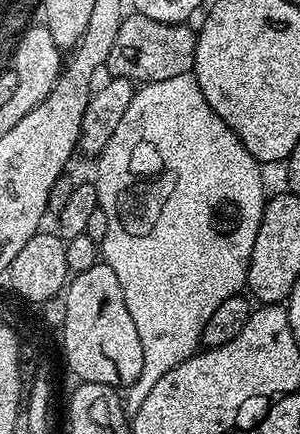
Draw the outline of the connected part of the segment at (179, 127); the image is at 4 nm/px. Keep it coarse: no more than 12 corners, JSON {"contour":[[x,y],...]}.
{"contour":[[191,73],[93,183],[134,409],[246,288],[264,168]]}

